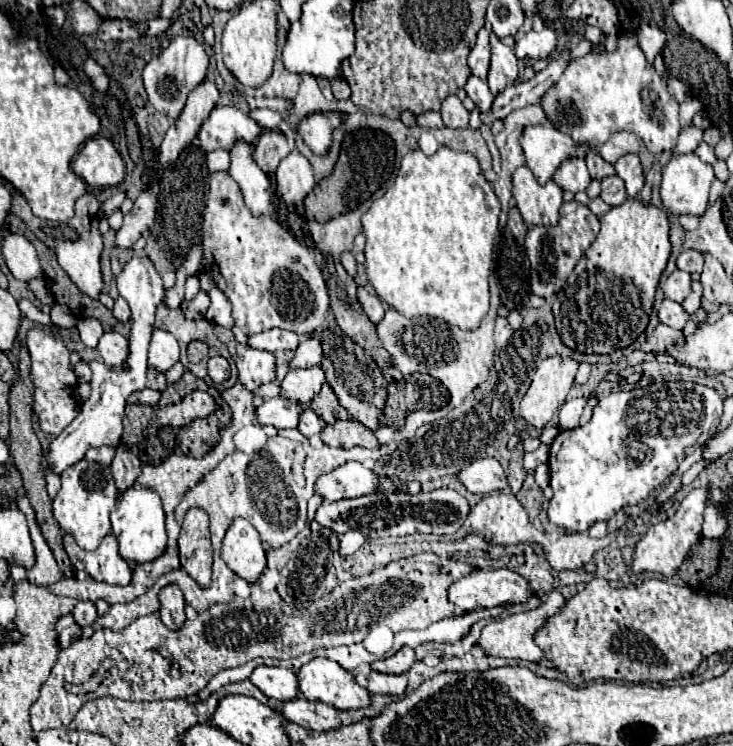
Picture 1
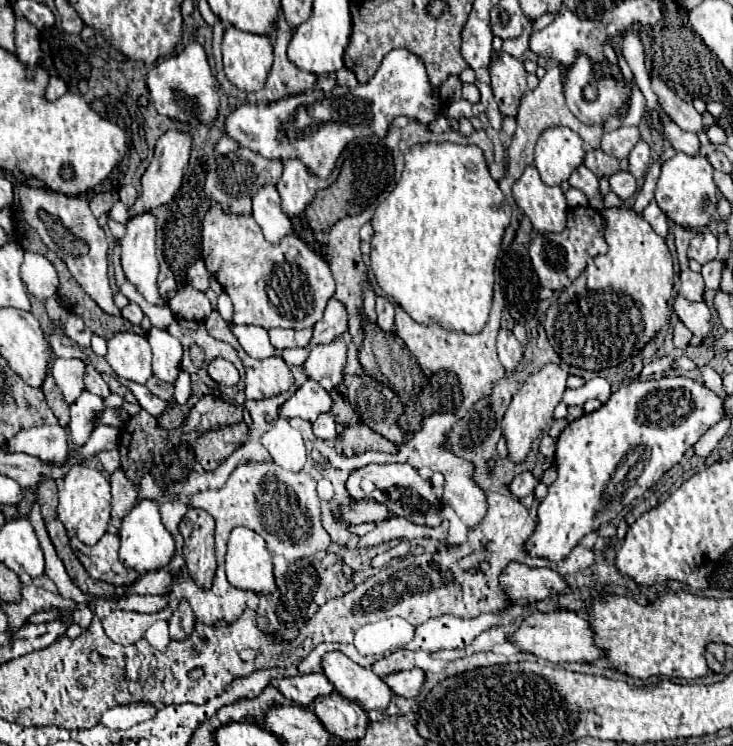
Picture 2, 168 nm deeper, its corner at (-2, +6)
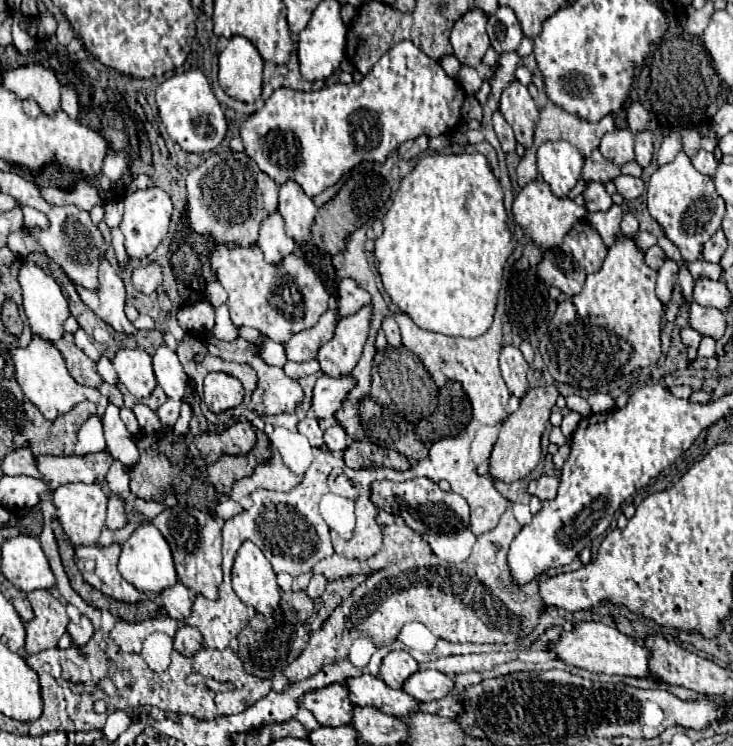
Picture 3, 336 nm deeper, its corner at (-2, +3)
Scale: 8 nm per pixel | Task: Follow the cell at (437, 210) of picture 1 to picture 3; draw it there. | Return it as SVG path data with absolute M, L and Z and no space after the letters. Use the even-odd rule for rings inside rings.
M435 153L435 155L421 157L417 161L417 165L413 167L413 171L401 179L401 185L395 193L393 205L387 211L387 215L383 217L383 235L379 239L375 239L373 255L375 255L375 265L377 265L377 271L381 275L387 295L403 313L407 313L415 321L415 325L419 325L425 331L433 331L433 333L473 339L473 337L483 335L491 327L495 305L497 305L497 293L501 287L503 265L505 265L507 257L513 253L513 249L515 249L515 239L513 239L513 229L509 225L507 211L503 207L503 189L501 189L499 181L495 179L495 175L491 173L491 167L489 167L485 155L481 155L481 153L459 153L459 155Z

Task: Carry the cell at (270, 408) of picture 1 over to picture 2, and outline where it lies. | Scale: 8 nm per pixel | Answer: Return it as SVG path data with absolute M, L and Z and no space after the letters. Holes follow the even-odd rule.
M307 380L283 406L281 416L283 418L305 418L315 422L319 414L325 414L331 410L331 396L329 392L315 380Z

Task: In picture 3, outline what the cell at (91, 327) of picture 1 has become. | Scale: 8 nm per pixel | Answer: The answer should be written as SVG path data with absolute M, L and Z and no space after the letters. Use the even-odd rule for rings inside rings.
M101 355L101 359L97 361L97 371L99 371L99 375L101 375L107 383L117 385L117 373L115 373L111 361L109 361L105 355Z

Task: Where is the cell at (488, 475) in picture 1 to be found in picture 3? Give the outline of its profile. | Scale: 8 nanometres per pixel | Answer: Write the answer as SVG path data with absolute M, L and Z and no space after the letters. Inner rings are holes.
M541 475L539 479L531 479L527 483L527 491L529 495L539 497L541 501L553 499L557 495L557 483L559 483L557 475Z

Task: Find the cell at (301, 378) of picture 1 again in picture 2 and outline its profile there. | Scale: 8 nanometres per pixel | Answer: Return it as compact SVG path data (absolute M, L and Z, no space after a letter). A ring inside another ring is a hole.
M345 330L329 344L319 344L311 348L303 370L309 378L315 378L325 390L335 390L343 382L343 368L347 362L347 346L351 342Z

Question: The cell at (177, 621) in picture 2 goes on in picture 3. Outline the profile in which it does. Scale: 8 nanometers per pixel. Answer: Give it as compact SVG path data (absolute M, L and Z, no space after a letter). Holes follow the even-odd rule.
M181 625L173 637L173 645L179 653L193 655L193 653L197 653L197 649L201 649L203 637L201 637L199 629L195 629L193 625Z

